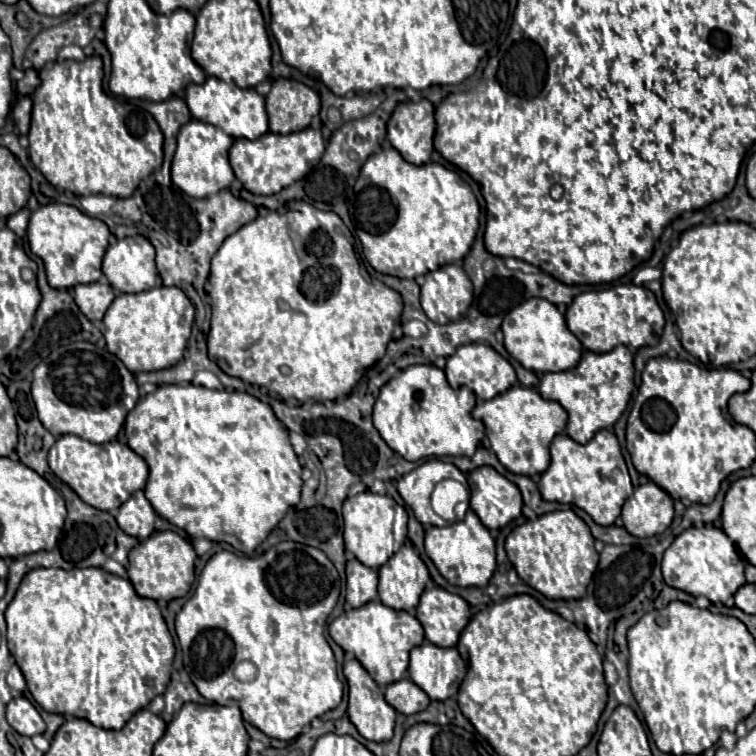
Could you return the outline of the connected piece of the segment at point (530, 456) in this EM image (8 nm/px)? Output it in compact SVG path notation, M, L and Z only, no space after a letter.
M520 384L510 390L494 396L492 400L478 402L474 412L478 420L484 422L486 434L490 438L490 446L496 452L498 460L516 474L534 476L542 474L550 464L548 446L556 434L566 428L566 412L560 404L552 400L544 400L534 388L522 388Z

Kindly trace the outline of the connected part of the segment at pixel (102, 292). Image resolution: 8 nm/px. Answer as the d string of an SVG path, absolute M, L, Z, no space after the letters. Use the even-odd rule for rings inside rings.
M98 280L92 284L78 284L74 288L74 300L78 308L92 320L100 322L104 318L104 312L116 298L112 286L106 280Z

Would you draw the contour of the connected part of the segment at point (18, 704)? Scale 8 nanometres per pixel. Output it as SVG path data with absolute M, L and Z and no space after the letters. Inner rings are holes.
M24 696L10 700L10 704L6 708L6 720L22 736L42 734L46 730L42 716L34 708L34 704L30 700L26 700Z

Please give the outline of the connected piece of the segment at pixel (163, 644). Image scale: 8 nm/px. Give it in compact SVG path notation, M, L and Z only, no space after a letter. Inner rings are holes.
M34 568L30 570L18 590L14 600L8 604L6 608L6 625L7 634L6 639L10 654L14 656L18 668L22 670L28 690L34 696L34 700L46 710L46 712L54 712L54 714L72 714L76 718L84 718L88 722L92 722L94 726L100 728L110 728L110 730L120 730L134 712L146 708L150 704L150 700L158 694L164 694L168 682L170 682L170 670L174 660L174 640L172 634L168 632L168 626L162 618L162 612L156 604L156 600L150 598L140 598L132 586L130 580L120 578L116 574L106 572L104 568L72 568L72 570L64 570L64 568Z

